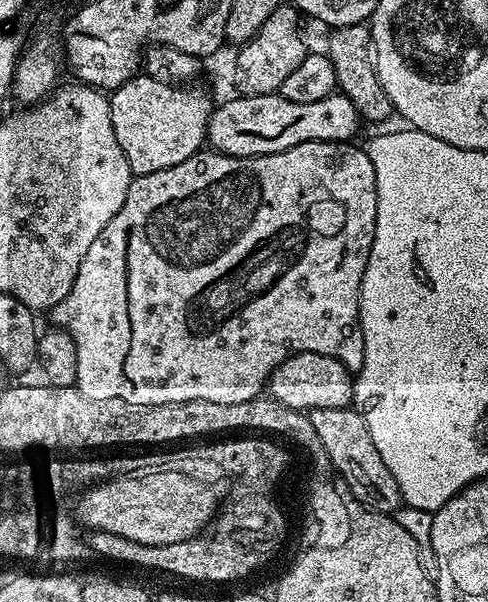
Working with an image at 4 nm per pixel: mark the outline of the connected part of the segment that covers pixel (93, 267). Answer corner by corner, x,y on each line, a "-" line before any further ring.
305,141
281,153
253,157
233,157
220,155
214,149
200,149
169,169
134,176
129,193
125,193
125,205
121,205
113,221
97,233
97,241
89,245
89,253
85,261
81,261
73,289
69,289
62,301
49,311
55,322
52,324
67,331
77,345
77,377
85,397
93,401
120,399
129,405
169,405
189,401
237,405
241,401
260,398
276,367
291,355
306,351
340,359
348,371
358,373
365,357
363,330
359,324
359,290
377,221
377,177
366,150
355,145
351,141

